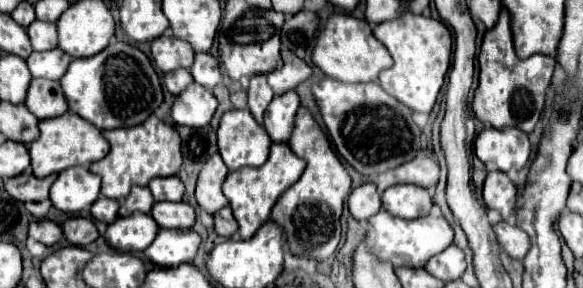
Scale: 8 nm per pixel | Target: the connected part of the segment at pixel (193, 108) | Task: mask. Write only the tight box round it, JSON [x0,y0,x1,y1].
[173,83,217,127]

